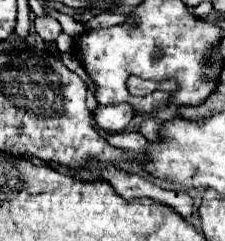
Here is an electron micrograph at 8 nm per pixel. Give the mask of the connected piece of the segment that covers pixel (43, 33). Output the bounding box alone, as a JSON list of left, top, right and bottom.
[33,17,61,41]

